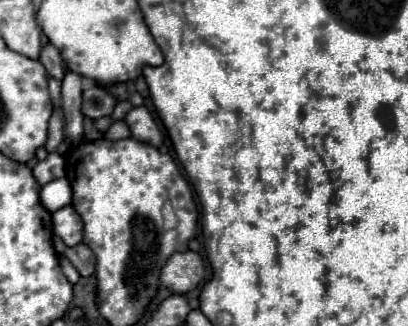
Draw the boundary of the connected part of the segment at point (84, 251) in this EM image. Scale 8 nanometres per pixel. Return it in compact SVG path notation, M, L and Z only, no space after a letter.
M54 236L53 244L58 254L66 255L72 261L72 265L78 269L78 273L82 277L92 277L94 275L94 271L96 271L96 255L90 251L90 247L80 243L76 247L69 248L57 236Z

